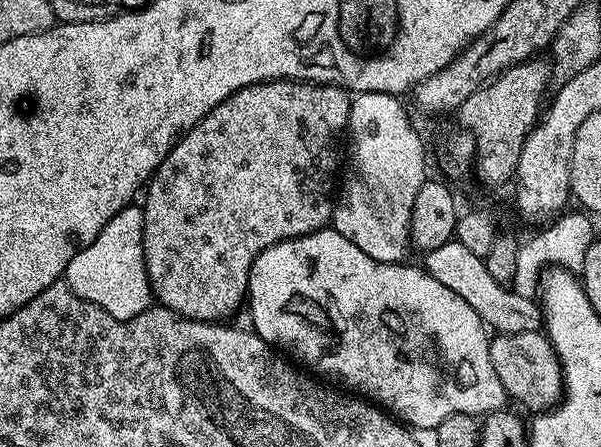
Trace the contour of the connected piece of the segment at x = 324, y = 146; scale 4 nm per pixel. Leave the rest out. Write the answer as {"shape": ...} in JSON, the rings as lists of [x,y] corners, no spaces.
{"shape":[[[269,80],[263,84],[251,84],[242,90],[238,90],[234,94],[230,94],[230,98],[226,98],[218,106],[214,106],[214,110],[210,110],[210,114],[206,114],[206,118],[202,118],[202,122],[198,122],[193,126],[191,130],[173,146],[168,157],[160,163],[158,170],[152,175],[152,179],[148,181],[146,191],[143,193],[143,196],[145,195],[144,204],[142,203],[142,211],[144,214],[144,268],[148,271],[148,283],[154,289],[155,299],[157,296],[157,298],[160,299],[157,301],[159,301],[163,307],[170,309],[178,316],[187,316],[189,320],[216,322],[221,318],[228,318],[224,316],[230,315],[239,304],[243,305],[245,303],[246,293],[248,291],[248,279],[252,273],[252,264],[256,261],[258,254],[262,250],[266,250],[270,246],[274,246],[283,240],[292,240],[295,236],[305,236],[311,232],[318,232],[321,228],[329,227],[330,221],[333,219],[334,207],[334,190],[332,194],[332,187],[335,189],[338,184],[338,172],[336,176],[336,167],[342,164],[342,158],[340,162],[340,139],[342,139],[342,141],[345,139],[351,106],[352,100],[350,99],[349,93],[343,88],[337,88],[330,84],[310,84],[298,80]]]}

